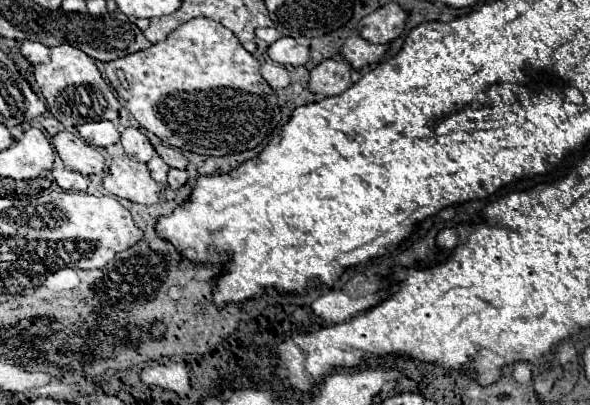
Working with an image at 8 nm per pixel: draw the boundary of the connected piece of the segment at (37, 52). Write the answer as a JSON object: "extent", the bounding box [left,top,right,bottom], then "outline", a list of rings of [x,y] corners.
{"extent":[21,42,49,66],"outline":[[[23,42],[21,44],[21,54],[35,66],[35,64],[41,64],[41,62],[49,62],[49,48],[39,44],[39,42]]]}

